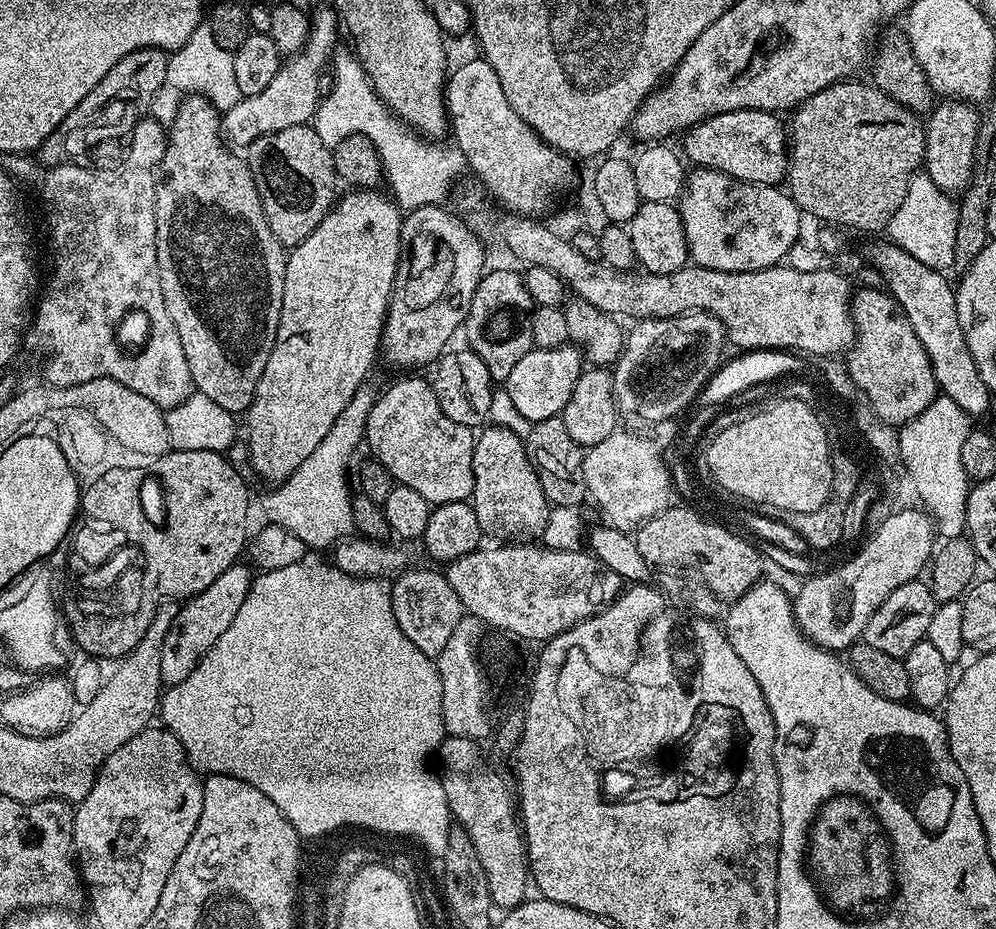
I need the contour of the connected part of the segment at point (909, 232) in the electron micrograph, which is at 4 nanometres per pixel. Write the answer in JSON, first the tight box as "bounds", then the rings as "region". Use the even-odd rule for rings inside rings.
{"bounds":[886,174,958,270],"region":[[[926,174],[913,176],[908,183],[906,198],[902,198],[902,206],[894,210],[886,229],[886,236],[893,244],[897,244],[906,254],[914,254],[918,262],[926,262],[926,266],[948,270],[953,267],[954,233],[958,230],[957,201],[947,192],[943,192]]]}

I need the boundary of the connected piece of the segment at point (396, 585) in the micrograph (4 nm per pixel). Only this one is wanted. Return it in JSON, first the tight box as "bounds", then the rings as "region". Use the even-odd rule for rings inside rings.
{"bounds":[390,567,465,658],"region":[[[409,567],[391,581],[390,591],[394,618],[398,618],[402,634],[406,634],[406,638],[410,638],[410,642],[414,642],[422,654],[433,658],[439,656],[450,634],[454,634],[454,626],[458,626],[461,616],[465,615],[458,594],[454,594],[454,586],[450,586],[443,571],[431,572],[428,568]]]}

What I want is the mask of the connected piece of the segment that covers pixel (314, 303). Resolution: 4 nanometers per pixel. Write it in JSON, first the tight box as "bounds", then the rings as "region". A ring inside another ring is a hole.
{"bounds":[246,190,402,486],"region":[[[348,190],[348,193],[341,195],[333,203],[329,212],[318,222],[318,226],[307,236],[304,241],[291,249],[286,256],[286,278],[282,286],[282,310],[280,321],[276,331],[276,345],[270,350],[270,358],[266,358],[266,370],[262,370],[262,378],[258,378],[258,386],[254,390],[252,404],[246,411],[248,418],[248,456],[252,459],[252,468],[271,486],[283,484],[306,458],[310,458],[318,442],[326,438],[330,426],[338,419],[338,414],[346,410],[350,398],[362,386],[362,382],[368,379],[373,371],[372,363],[378,360],[380,352],[380,335],[384,332],[384,319],[388,313],[388,303],[392,297],[392,283],[396,277],[396,271],[400,265],[400,225],[402,223],[402,212],[391,195],[383,194],[380,190]]]}

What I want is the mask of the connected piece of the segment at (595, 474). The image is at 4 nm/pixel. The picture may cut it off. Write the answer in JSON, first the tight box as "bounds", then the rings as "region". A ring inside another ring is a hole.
{"bounds":[584,430,672,533],"region":[[[617,430],[598,442],[598,446],[587,449],[584,453],[584,486],[587,495],[600,507],[611,527],[625,533],[645,524],[659,512],[669,507],[667,493],[672,488],[663,482],[670,474],[670,468],[664,465],[664,456],[652,440],[644,436],[626,434]]]}

